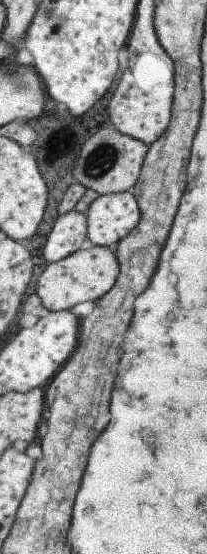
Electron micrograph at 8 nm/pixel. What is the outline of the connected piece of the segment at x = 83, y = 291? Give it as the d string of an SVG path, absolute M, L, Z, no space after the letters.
M86 244L72 256L48 264L36 280L36 294L46 312L62 312L70 310L74 304L80 302L98 302L106 294L106 290L110 290L116 284L118 274L120 274L120 264L116 254L110 252L110 248Z

